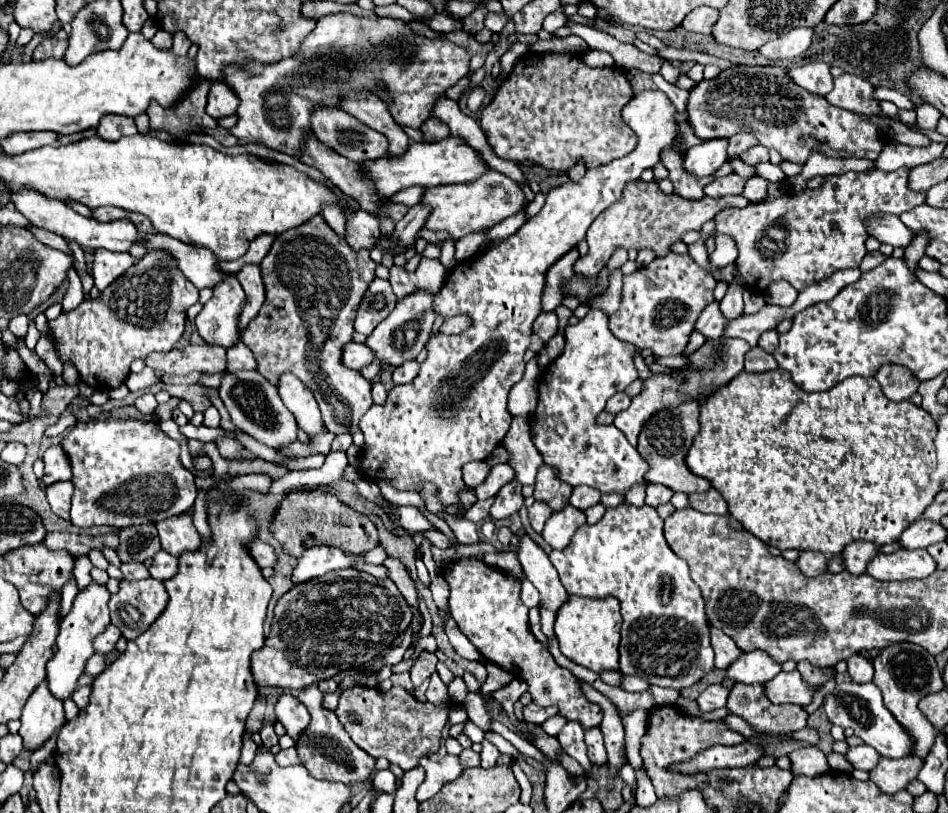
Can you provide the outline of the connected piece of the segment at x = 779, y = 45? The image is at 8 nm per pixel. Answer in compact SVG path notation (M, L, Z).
M799 26L799 28L793 28L785 34L781 34L779 38L763 44L759 48L759 52L765 56L765 58L771 58L771 60L793 60L793 58L799 58L811 44L811 36L813 36L813 28L807 28L807 26Z

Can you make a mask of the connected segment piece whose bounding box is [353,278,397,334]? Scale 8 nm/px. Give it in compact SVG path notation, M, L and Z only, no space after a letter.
M375 278L359 304L357 318L353 322L355 332L371 334L375 330L375 326L391 314L395 304L397 304L397 298L395 298L395 294L391 294L389 280Z

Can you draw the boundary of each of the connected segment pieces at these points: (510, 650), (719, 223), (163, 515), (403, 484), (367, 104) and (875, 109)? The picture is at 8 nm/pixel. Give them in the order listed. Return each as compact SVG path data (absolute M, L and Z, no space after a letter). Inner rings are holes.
M469 556L469 558L455 558L453 564L447 564L441 568L445 582L449 584L449 612L453 616L453 620L457 622L459 630L469 638L469 642L485 656L485 660L501 666L507 672L513 672L517 678L521 678L523 682L527 682L529 692L533 696L535 704L541 706L557 706L559 714L563 718L577 720L583 728L595 728L601 724L603 720L603 710L599 704L589 702L583 692L581 692L581 684L579 680L565 668L557 666L553 656L549 654L549 650L533 636L529 622L527 622L527 606L521 602L521 582L513 580L511 576L507 576L505 572L487 566L481 558L477 556Z
M875 168L867 174L847 172L841 176L825 178L825 184L817 190L805 188L803 192L797 194L785 192L781 198L775 198L771 202L751 204L743 210L725 208L713 218L715 232L727 234L735 240L739 250L735 268L741 274L745 286L753 286L759 292L763 292L771 282L787 280L795 290L803 290L815 282L829 278L837 270L859 268L863 256L867 254L865 250L867 230L863 230L863 218L867 214L901 214L923 204L925 194L913 194L913 190L907 188L907 174L909 168L899 168L895 172L883 172Z
M105 414L99 420L87 424L75 424L67 436L59 442L73 470L73 498L71 498L71 524L79 528L89 526L137 526L137 524L157 524L171 516L183 514L193 506L197 498L195 476L183 468L179 460L179 442L165 436L155 422L135 422L135 420L111 420Z
M643 90L643 92L639 92L639 94L623 108L623 120L631 126L631 130L633 130L633 132L637 134L637 138L639 138L639 144L637 144L637 148L635 148L631 154L627 154L625 158L613 160L613 162L609 162L609 164L605 164L605 166L587 170L587 174L583 176L583 180L577 182L577 184L571 182L571 180L567 180L563 186L553 188L553 190L547 194L547 200L545 200L545 206L541 208L541 212L539 212L535 218L527 220L511 238L507 238L505 242L501 242L501 244L489 248L487 252L479 252L479 254L473 256L469 262L463 262L463 264L459 264L459 266L455 266L455 268L451 268L451 270L447 272L443 290L435 296L435 314L437 314L439 318L443 318L443 320L451 316L457 316L457 314L467 314L467 316L471 318L471 326L469 326L465 332L453 334L453 336L443 334L443 332L431 334L429 340L427 340L427 344L425 344L425 348L427 348L427 358L421 362L421 368L419 368L419 374L415 376L415 380L409 382L409 384L393 386L393 388L387 392L385 404L373 404L373 406L365 412L365 416L361 418L361 432L365 434L361 470L363 470L363 474L367 474L367 478L385 480L385 482L389 482L391 486L395 486L397 490L417 490L419 484L423 484L425 480L431 480L431 482L439 488L439 496L441 496L443 504L449 506L449 504L455 504L455 498L457 498L459 490L465 488L465 482L463 482L463 478L461 478L461 468L463 468L467 462L473 462L473 460L481 462L481 460L485 460L497 446L501 446L503 436L507 434L509 424L511 424L511 418L513 418L513 416L509 414L509 410L507 410L507 396L509 396L509 390L523 378L523 372L525 372L523 354L525 354L525 350L527 350L529 344L531 344L533 322L535 322L535 318L541 314L541 294L543 294L543 288L545 288L545 272L547 272L563 254L567 254L571 248L575 248L575 246L585 238L585 232L587 232L587 228L591 226L591 222L593 222L607 206L611 206L613 202L617 202L617 200L621 198L625 184L639 180L639 176L641 176L643 170L653 168L653 166L661 160L661 152L663 152L665 148L669 148L671 142L673 142L675 136L677 136L677 110L675 110L673 102L671 102L661 90Z
M351 94L351 98L343 98L345 112L359 118L359 122L367 124L369 128L381 132L389 142L389 156L403 156L409 148L409 138L403 128L391 118L387 106L373 94Z
M843 74L843 76L835 78L835 88L825 98L829 104L849 110L853 114L889 118L887 114L881 112L879 100L873 96L873 90L875 90L873 84L869 84L867 80L863 80L859 76Z

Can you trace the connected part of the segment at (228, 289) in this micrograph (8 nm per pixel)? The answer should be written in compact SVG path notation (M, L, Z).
M229 274L225 282L221 282L213 290L213 298L203 306L203 310L195 318L199 336L211 346L223 346L223 348L235 346L239 342L237 320L243 306L245 306L245 292L241 292L235 274Z

